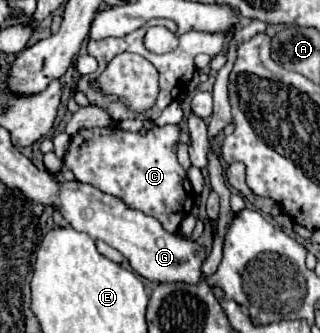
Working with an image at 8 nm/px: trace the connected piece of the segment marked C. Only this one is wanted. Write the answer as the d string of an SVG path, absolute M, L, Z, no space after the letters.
M156 126L150 128L148 134L126 132L122 128L82 128L71 137L63 169L72 170L78 182L92 184L98 190L116 196L128 208L158 218L166 232L176 232L184 216L188 216L194 206L190 180L174 154L178 136L180 126Z

